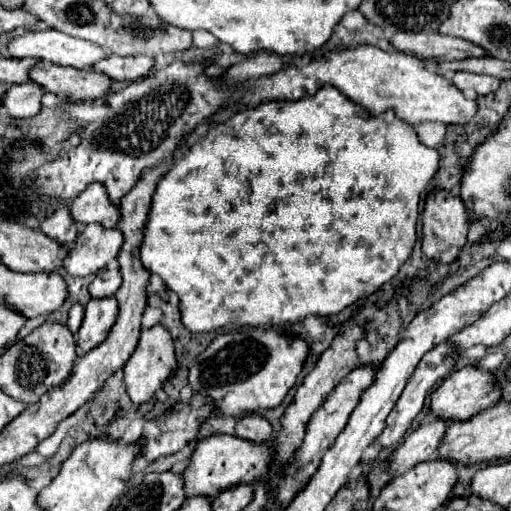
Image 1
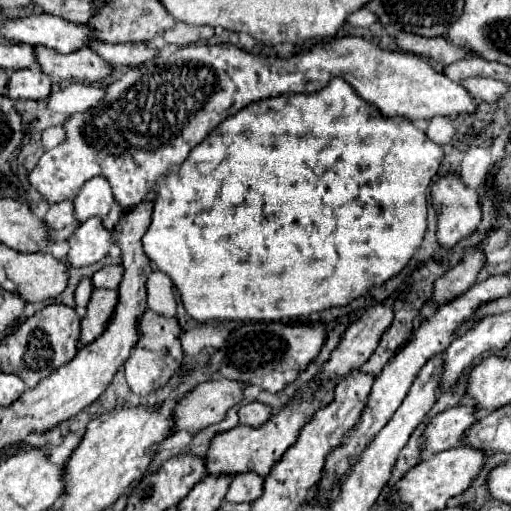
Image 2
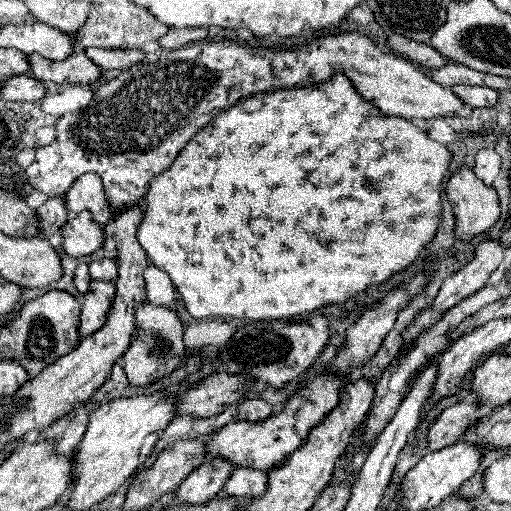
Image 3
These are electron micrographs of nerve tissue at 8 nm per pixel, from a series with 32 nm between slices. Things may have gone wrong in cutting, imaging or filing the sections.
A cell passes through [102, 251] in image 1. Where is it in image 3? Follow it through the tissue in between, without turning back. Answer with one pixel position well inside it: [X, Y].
[80, 237]

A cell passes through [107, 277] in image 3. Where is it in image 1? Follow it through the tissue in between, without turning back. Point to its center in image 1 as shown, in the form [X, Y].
[104, 285]

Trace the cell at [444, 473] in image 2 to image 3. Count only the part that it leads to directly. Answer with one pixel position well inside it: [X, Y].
[437, 475]

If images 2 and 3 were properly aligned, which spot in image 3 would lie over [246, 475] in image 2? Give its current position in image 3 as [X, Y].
[245, 470]

